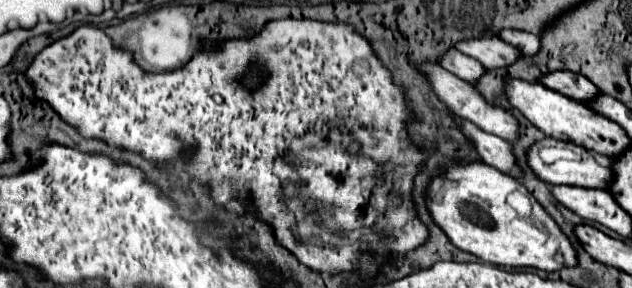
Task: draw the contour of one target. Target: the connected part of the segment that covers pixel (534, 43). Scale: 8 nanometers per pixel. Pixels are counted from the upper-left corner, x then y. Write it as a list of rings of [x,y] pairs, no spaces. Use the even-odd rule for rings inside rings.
[[[505,28],[499,32],[499,38],[509,42],[511,46],[515,46],[523,56],[533,56],[539,50],[539,36],[523,32],[523,30]]]

